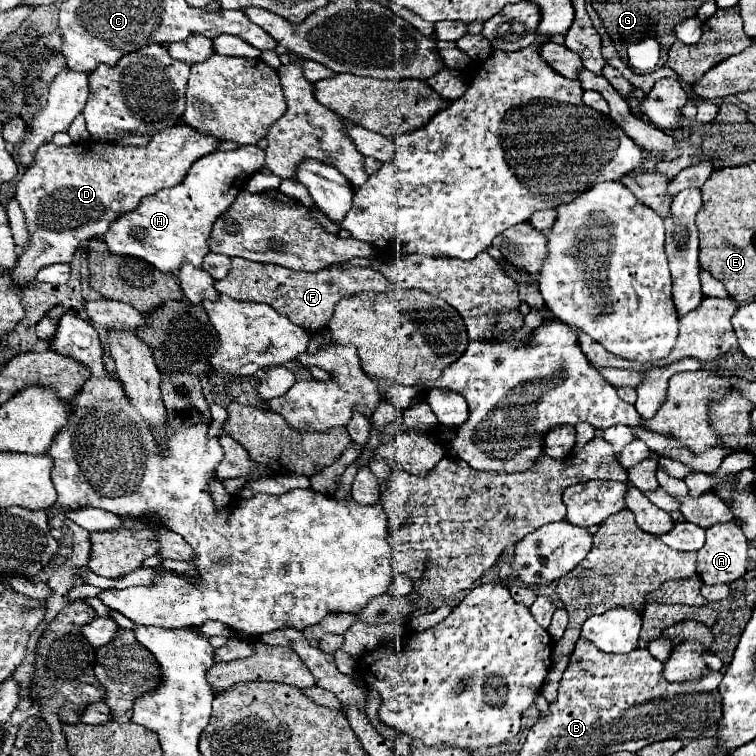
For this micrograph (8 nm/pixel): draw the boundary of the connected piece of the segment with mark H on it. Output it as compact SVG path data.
M242 146L232 152L212 152L200 158L178 186L144 196L134 212L112 222L104 242L112 254L134 256L152 264L160 272L178 272L184 262L202 268L202 260L210 254L208 238L216 218L228 210L246 180L265 167L265 151L258 146Z

